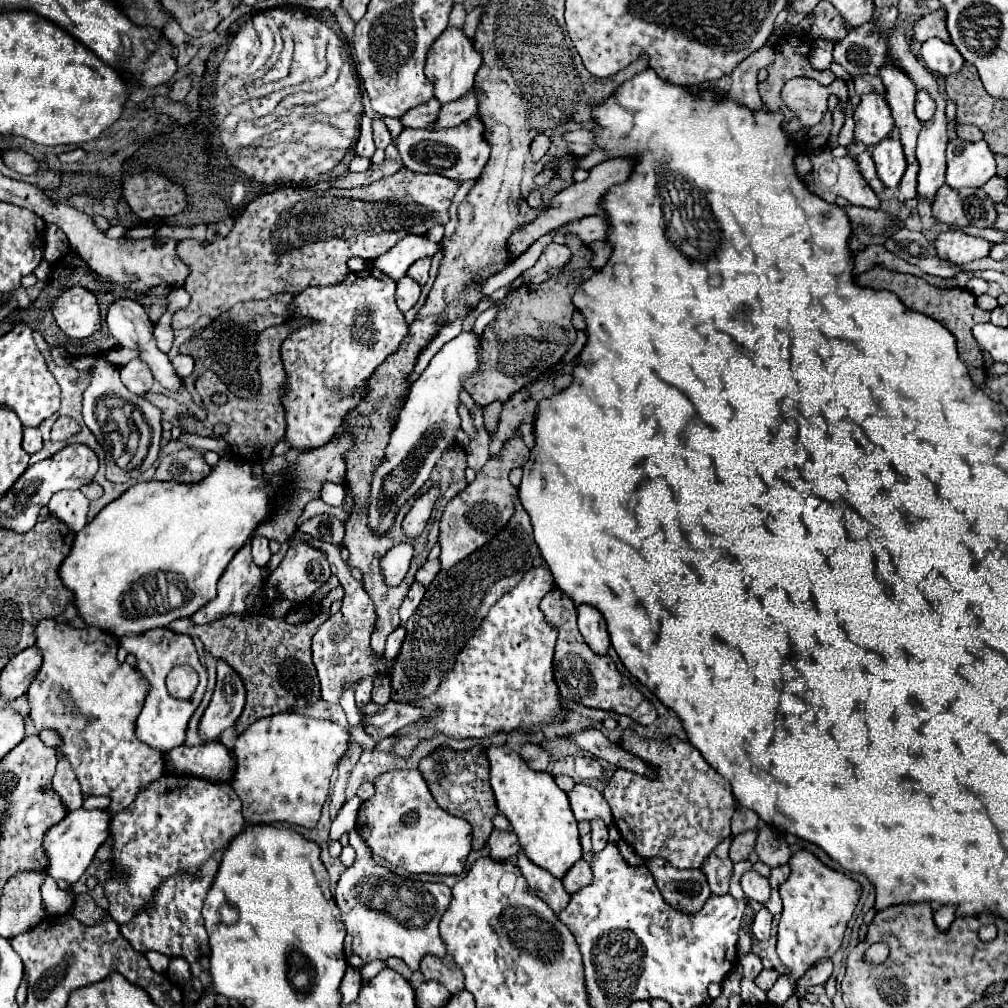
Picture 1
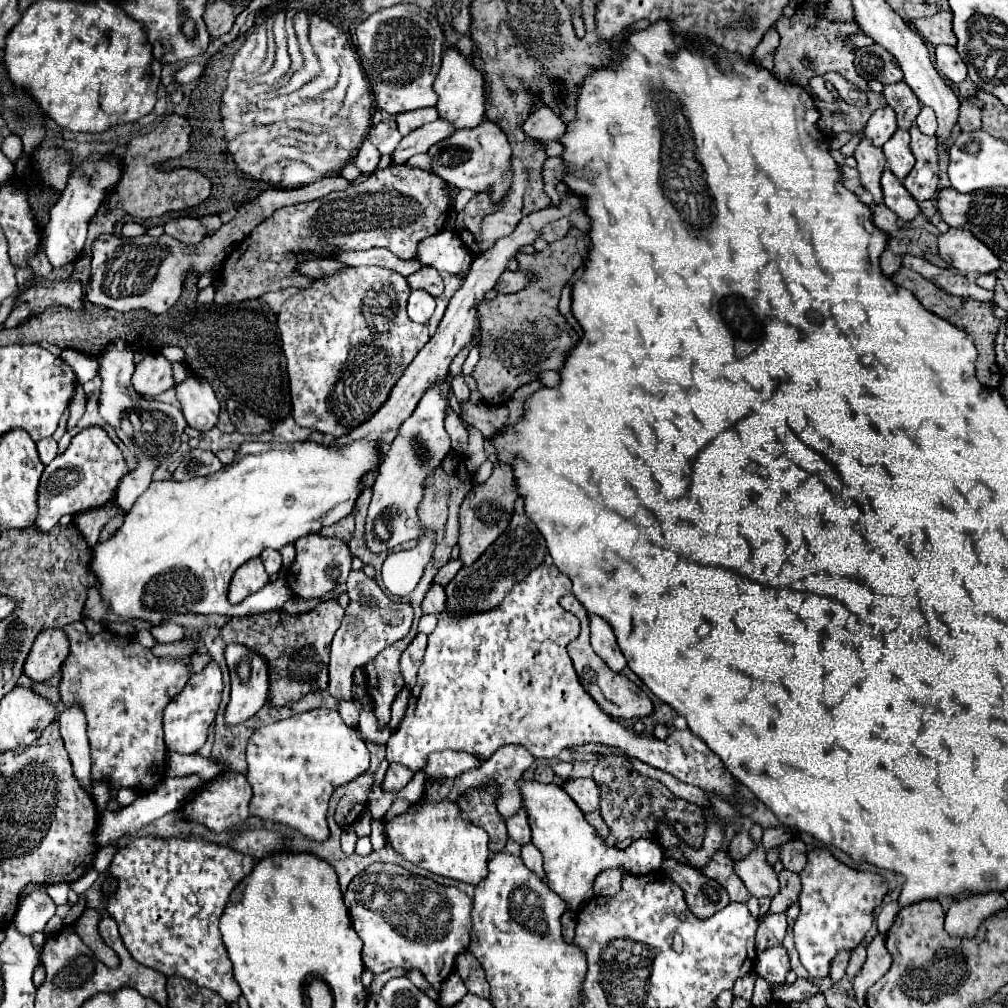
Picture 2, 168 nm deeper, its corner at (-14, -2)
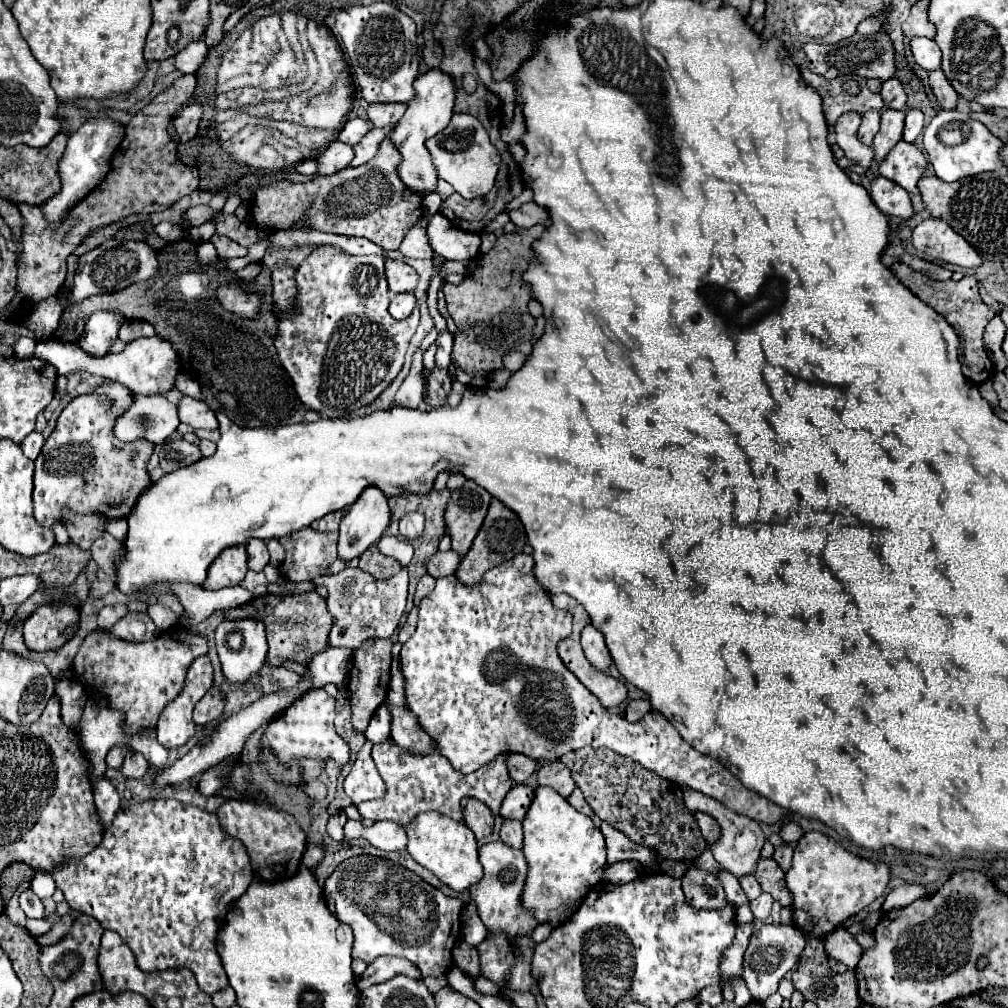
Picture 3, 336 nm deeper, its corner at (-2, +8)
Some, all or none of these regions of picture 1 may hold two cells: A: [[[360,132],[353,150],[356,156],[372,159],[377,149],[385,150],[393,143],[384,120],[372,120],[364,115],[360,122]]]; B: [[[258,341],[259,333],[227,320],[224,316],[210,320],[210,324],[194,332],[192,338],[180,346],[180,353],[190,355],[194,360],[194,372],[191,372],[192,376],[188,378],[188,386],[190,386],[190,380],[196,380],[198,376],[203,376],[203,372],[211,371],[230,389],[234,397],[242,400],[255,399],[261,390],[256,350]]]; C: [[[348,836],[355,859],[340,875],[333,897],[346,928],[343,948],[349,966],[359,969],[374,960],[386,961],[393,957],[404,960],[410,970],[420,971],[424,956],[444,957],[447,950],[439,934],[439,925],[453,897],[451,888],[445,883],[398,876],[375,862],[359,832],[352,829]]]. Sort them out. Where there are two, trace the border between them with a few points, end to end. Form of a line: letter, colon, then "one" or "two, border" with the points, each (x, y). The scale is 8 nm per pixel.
A: two, border (373, 120), (371, 122), (371, 133), (373, 143), (377, 148)
B: one
C: one

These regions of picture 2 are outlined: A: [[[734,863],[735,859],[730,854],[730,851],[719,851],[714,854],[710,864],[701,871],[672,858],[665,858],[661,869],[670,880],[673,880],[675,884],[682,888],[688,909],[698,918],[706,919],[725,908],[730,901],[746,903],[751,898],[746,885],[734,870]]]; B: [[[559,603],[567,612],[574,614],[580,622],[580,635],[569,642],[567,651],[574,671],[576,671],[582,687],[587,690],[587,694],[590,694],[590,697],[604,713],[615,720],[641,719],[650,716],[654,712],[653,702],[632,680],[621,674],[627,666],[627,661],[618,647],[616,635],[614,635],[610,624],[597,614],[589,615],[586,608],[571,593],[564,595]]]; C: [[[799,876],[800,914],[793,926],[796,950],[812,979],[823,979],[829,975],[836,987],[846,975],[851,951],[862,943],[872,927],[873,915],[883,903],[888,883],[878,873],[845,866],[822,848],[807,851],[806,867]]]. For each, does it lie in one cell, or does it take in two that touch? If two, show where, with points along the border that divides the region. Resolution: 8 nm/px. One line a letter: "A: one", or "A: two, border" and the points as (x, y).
A: two, border (700, 872), (717, 881), (725, 889), (730, 900)
B: two, border (589, 615), (588, 625), (592, 649), (612, 669), (620, 673)
C: two, border (850, 952), (847, 950), (840, 951), (831, 960), (828, 968), (829, 974)

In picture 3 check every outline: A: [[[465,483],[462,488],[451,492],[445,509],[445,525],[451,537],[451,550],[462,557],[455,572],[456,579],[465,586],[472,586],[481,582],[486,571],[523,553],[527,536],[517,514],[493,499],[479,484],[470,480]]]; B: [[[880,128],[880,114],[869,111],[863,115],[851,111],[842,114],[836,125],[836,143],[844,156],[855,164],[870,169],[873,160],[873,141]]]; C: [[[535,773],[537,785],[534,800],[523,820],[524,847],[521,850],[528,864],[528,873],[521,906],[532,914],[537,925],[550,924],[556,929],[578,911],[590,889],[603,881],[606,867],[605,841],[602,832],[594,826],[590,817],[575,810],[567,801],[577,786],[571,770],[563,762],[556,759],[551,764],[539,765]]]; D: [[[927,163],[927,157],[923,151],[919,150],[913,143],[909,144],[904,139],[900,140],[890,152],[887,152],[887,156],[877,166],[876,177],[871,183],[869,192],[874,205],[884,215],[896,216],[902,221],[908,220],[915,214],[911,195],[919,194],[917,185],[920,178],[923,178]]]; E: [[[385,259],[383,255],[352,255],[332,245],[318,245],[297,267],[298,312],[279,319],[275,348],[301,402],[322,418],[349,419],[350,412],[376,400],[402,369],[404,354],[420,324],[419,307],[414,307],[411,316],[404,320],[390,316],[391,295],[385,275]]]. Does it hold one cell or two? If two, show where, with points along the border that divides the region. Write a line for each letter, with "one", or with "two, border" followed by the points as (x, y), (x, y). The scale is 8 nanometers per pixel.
A: two, border (492, 498), (481, 525), (463, 557)
B: two, border (862, 115), (857, 130), (857, 137), (866, 146), (872, 147)
C: two, border (536, 786), (551, 787), (566, 799)
D: two, border (876, 175), (879, 174), (894, 181), (910, 195)
E: one

